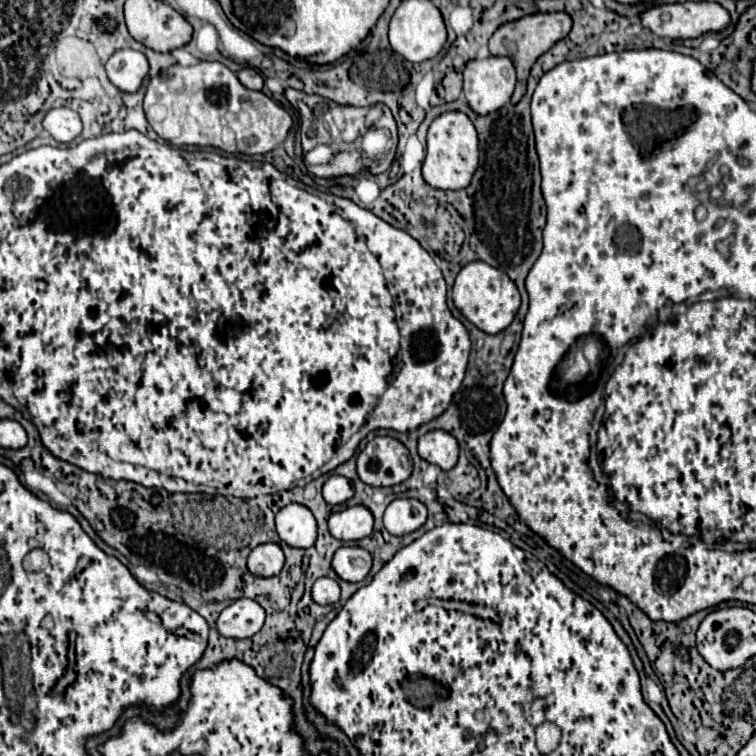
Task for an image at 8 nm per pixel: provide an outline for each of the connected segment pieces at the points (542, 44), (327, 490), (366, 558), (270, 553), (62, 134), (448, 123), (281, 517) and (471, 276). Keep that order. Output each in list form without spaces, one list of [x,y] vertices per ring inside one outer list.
[[[556,12],[556,14],[532,14],[532,16],[524,16],[512,24],[504,24],[504,28],[498,28],[492,36],[492,40],[488,42],[488,48],[490,48],[490,54],[492,56],[506,56],[512,60],[514,68],[516,68],[516,76],[518,76],[518,82],[516,82],[516,90],[512,94],[512,104],[518,104],[520,98],[524,96],[526,92],[526,80],[528,80],[528,74],[534,66],[534,62],[538,60],[538,56],[542,56],[544,52],[548,52],[558,40],[562,40],[564,36],[568,36],[572,28],[572,20],[568,14],[564,12]]]
[[[330,476],[322,488],[324,492],[324,500],[328,504],[344,504],[354,496],[354,488],[352,482],[344,476]]]
[[[342,546],[334,554],[332,568],[346,582],[362,582],[372,568],[372,556],[360,546]]]
[[[260,544],[248,556],[248,570],[260,578],[272,578],[280,574],[284,566],[284,554],[278,544]]]
[[[54,108],[44,118],[44,128],[58,142],[72,142],[82,132],[80,116],[72,108]]]
[[[446,112],[438,116],[428,130],[428,150],[422,164],[424,182],[440,190],[462,190],[470,184],[478,168],[478,136],[474,124],[462,112]]]
[[[288,504],[276,514],[276,528],[282,542],[292,548],[310,548],[316,542],[316,520],[302,504]]]
[[[480,260],[466,264],[458,272],[452,288],[452,300],[454,306],[462,312],[462,316],[466,316],[474,326],[484,330],[486,334],[498,334],[504,328],[508,328],[520,308],[520,294],[516,284],[512,284],[512,280],[504,276],[500,270]]]

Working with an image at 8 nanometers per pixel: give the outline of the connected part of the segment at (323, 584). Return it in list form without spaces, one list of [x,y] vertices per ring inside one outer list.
[[[318,578],[312,586],[312,600],[316,604],[336,604],[340,600],[340,586],[332,578]]]

